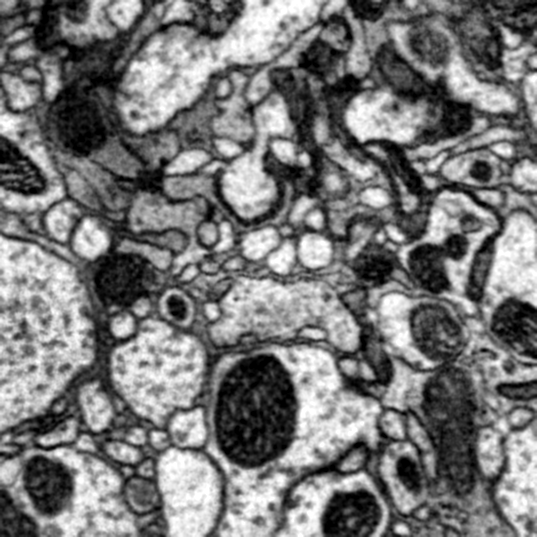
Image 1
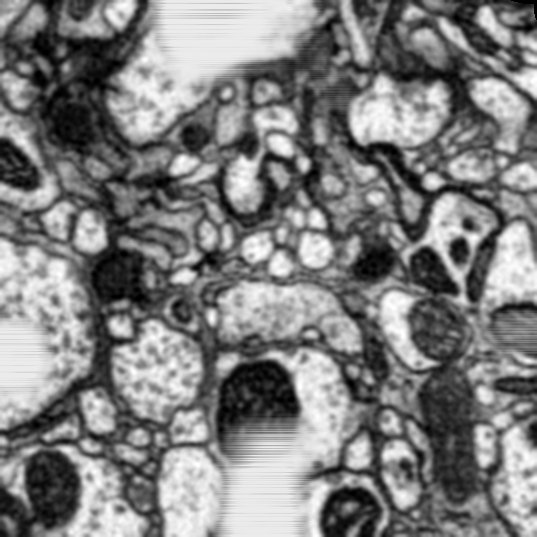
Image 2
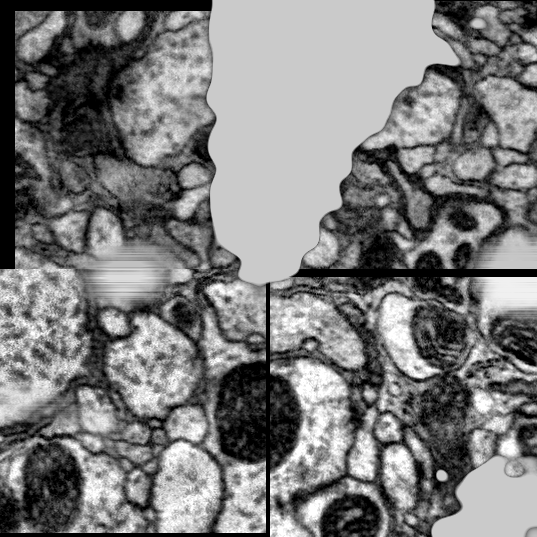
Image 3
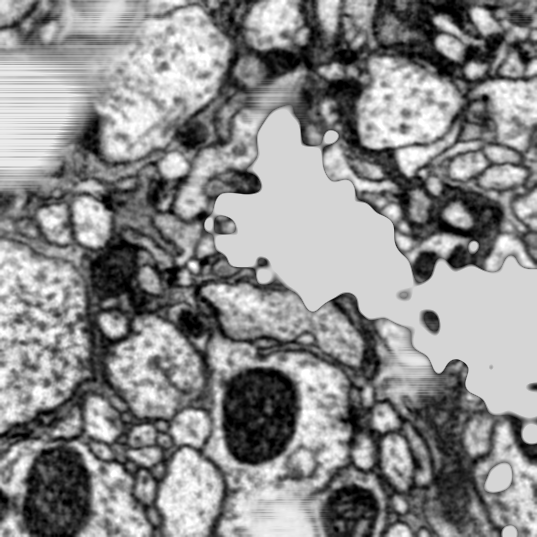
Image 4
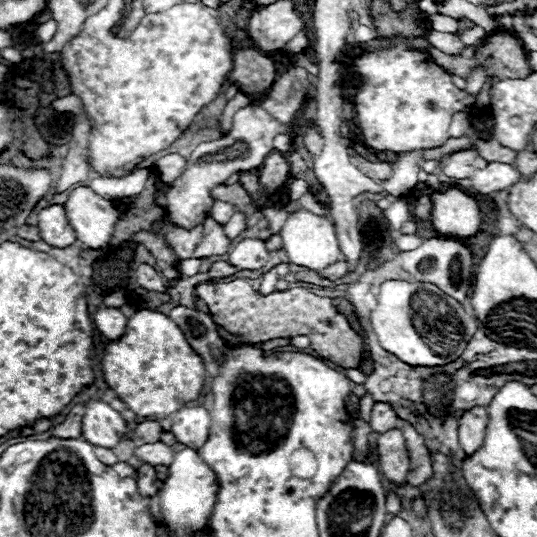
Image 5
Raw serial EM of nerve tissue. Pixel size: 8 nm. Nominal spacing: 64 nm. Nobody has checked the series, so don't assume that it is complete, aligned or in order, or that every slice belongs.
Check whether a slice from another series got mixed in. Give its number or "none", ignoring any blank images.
none

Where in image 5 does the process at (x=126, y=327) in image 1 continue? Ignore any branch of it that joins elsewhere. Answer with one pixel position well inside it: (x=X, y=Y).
(x=111, y=322)

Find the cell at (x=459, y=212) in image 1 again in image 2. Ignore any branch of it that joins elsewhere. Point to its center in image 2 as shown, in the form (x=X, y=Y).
(x=456, y=226)

